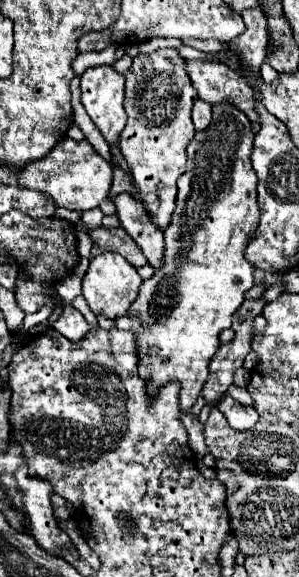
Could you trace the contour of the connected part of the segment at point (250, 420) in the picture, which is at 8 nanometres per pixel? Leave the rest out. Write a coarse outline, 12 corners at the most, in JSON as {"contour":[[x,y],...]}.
{"contour":[[224,394],[218,410],[228,424],[238,430],[250,430],[258,422],[252,406],[242,406]]}

